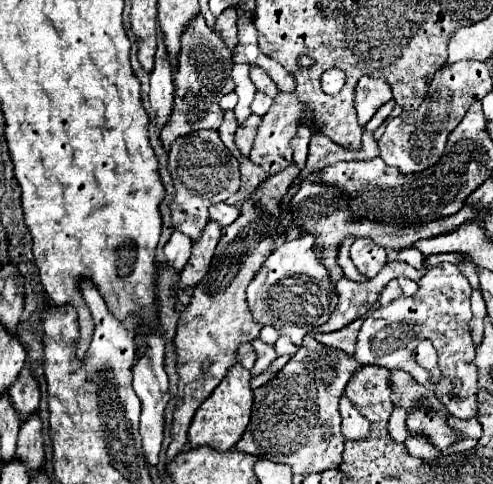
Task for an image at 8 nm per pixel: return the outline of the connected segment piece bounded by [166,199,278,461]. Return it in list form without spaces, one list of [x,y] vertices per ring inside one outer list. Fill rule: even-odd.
[[[246,199],[240,207],[240,217],[222,229],[222,237],[216,245],[214,259],[210,263],[204,279],[194,287],[190,305],[184,309],[178,321],[174,347],[178,353],[178,401],[172,419],[172,443],[166,451],[166,459],[172,461],[188,441],[188,427],[192,417],[216,385],[224,379],[226,371],[236,363],[236,349],[240,343],[256,339],[260,325],[252,319],[246,305],[246,285],[256,275],[256,269],[268,259],[274,249],[274,229],[276,219],[264,217],[254,209],[254,201]]]

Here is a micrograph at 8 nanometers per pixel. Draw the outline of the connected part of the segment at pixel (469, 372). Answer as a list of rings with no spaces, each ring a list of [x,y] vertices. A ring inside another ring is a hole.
[[[442,263],[436,267],[436,271],[428,271],[420,281],[418,281],[418,293],[414,297],[398,297],[396,301],[392,301],[390,305],[384,305],[384,307],[376,307],[362,323],[360,327],[360,333],[358,333],[358,341],[356,341],[356,353],[354,353],[354,359],[360,363],[360,365],[380,365],[380,367],[388,367],[388,369],[402,369],[406,373],[410,373],[420,385],[430,387],[428,383],[428,373],[424,369],[420,369],[420,365],[416,365],[412,361],[412,349],[418,345],[420,339],[430,339],[436,353],[438,353],[438,365],[442,369],[442,381],[434,387],[434,395],[446,405],[448,413],[454,415],[454,417],[460,417],[460,419],[468,419],[468,417],[474,417],[476,415],[476,367],[472,365],[474,361],[474,345],[472,345],[472,339],[470,339],[470,319],[472,319],[472,311],[470,311],[470,293],[472,293],[472,287],[468,283],[468,279],[464,277],[464,273],[452,265],[452,263]],[[452,379],[458,379],[462,383],[460,387],[460,393],[458,397],[454,397],[450,393],[450,381]]]

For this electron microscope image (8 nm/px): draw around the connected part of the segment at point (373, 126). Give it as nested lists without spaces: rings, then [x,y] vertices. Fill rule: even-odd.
[[[390,99],[386,105],[382,105],[382,107],[374,113],[374,117],[366,123],[366,131],[370,131],[370,133],[372,133],[372,131],[376,131],[376,129],[378,129],[378,127],[388,119],[388,115],[390,115],[390,113],[392,113],[392,109],[394,109],[394,105],[396,105],[396,101],[394,101],[394,99]]]

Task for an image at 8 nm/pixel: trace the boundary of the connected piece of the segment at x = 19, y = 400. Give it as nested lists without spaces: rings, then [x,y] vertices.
[[[28,365],[22,369],[22,375],[16,379],[16,383],[12,383],[12,387],[8,389],[8,395],[10,395],[10,403],[14,411],[18,413],[22,421],[28,419],[38,409],[40,391],[38,391],[38,383],[34,381]]]

